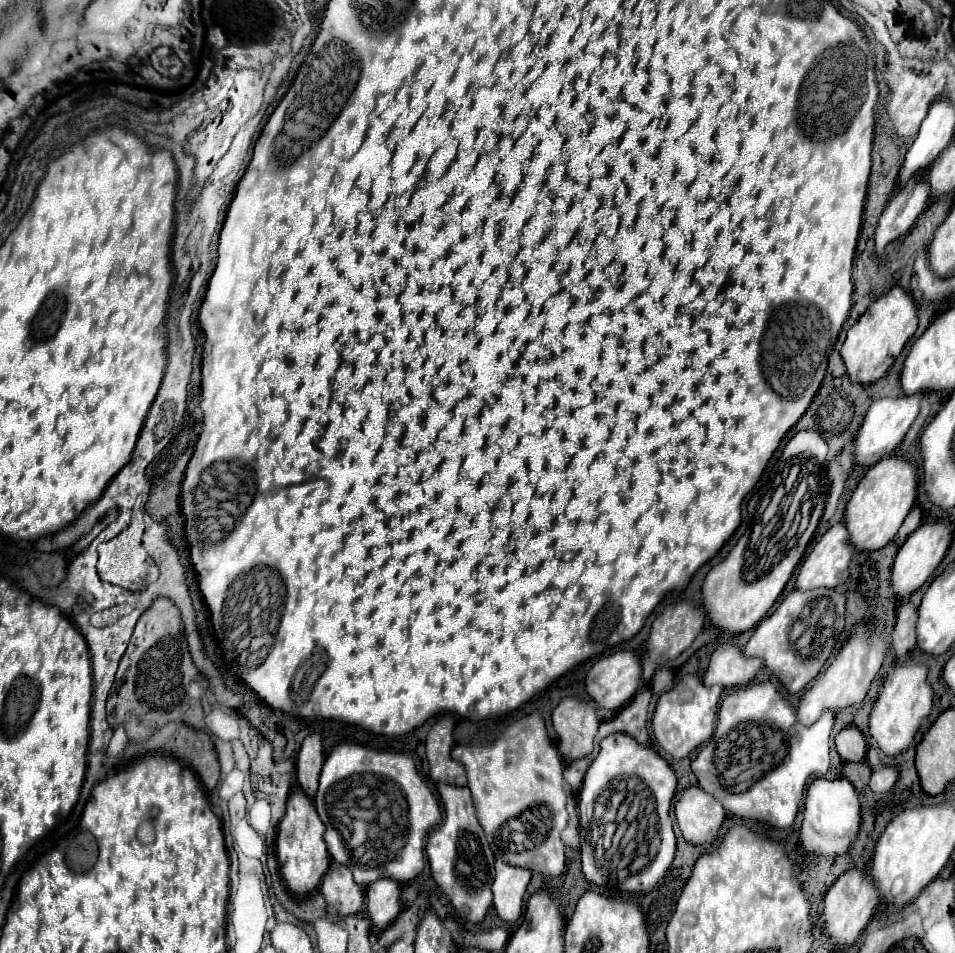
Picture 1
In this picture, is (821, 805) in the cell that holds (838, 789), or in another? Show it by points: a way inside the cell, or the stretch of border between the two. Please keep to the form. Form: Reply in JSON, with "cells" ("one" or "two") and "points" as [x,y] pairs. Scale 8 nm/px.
{"cells":"one","points":[[830,798]]}

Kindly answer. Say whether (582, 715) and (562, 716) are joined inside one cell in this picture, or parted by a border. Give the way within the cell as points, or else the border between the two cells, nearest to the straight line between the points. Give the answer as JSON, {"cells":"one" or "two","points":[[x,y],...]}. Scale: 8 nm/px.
{"cells":"one","points":[[572,711]]}

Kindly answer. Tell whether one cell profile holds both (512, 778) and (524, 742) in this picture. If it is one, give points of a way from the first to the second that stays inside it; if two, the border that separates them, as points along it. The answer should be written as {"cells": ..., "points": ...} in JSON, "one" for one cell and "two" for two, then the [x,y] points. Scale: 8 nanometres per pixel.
{"cells":"one","points":[[523,762]]}

